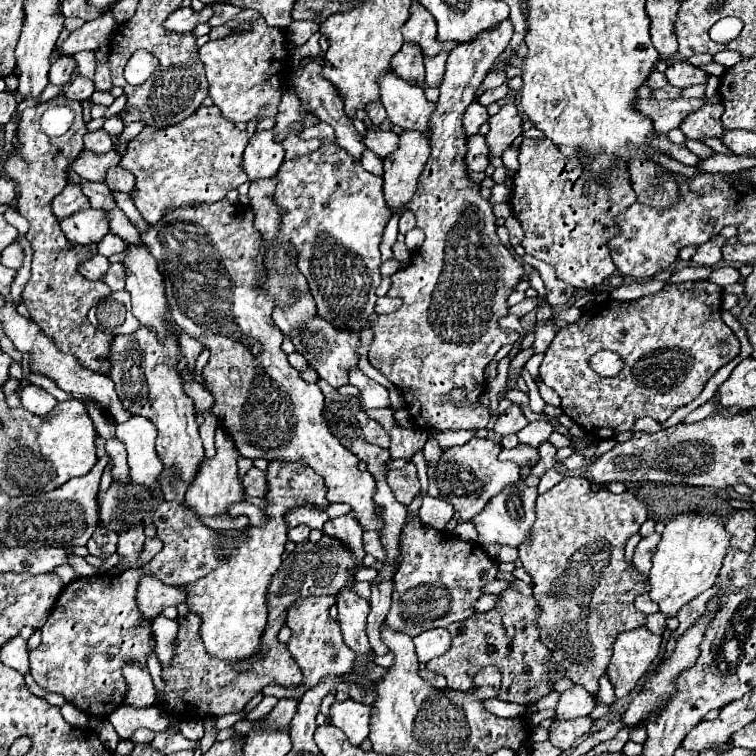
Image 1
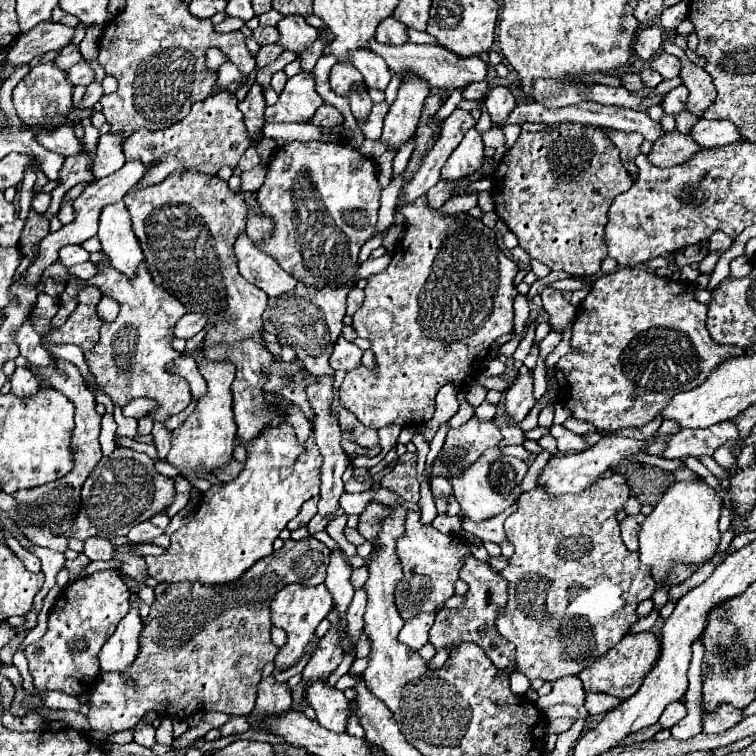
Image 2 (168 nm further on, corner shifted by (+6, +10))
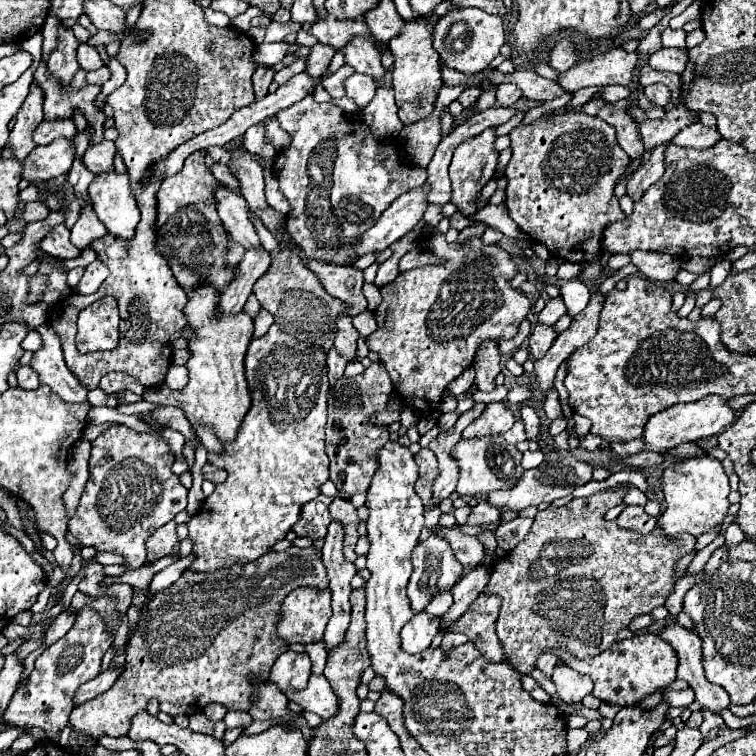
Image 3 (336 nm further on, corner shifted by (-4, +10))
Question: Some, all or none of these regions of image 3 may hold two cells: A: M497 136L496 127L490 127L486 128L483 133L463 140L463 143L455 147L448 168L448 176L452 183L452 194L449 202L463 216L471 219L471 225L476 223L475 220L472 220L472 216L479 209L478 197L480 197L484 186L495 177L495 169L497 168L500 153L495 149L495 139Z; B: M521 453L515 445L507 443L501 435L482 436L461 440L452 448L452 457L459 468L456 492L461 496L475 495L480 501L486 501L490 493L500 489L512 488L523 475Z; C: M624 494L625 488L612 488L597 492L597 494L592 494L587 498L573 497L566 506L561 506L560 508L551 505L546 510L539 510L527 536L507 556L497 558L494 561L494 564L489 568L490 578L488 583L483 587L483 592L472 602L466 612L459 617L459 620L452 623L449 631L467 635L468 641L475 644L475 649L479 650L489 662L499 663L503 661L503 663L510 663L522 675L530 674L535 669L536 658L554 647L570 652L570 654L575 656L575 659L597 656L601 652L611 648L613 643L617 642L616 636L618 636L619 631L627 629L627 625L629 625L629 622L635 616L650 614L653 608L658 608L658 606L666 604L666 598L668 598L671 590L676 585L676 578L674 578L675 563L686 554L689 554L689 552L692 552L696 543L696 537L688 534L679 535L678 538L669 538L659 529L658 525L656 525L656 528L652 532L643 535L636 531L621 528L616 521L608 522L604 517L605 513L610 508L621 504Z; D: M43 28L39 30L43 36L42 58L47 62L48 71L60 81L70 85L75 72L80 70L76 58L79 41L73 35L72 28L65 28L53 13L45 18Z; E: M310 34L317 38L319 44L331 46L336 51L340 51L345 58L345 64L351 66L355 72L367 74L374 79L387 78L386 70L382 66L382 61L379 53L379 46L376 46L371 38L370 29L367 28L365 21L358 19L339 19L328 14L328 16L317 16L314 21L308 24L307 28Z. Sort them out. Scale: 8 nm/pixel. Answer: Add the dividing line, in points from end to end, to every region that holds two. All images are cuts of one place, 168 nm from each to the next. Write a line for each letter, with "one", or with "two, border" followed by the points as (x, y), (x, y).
A: one
B: one
C: two, border (481, 593), (494, 594), (501, 601), (494, 631), (504, 654), (502, 660)
D: two, border (61, 25), (57, 30), (56, 44), (50, 50), (47, 61)
E: two, border (370, 38), (362, 34), (356, 34), (340, 51)

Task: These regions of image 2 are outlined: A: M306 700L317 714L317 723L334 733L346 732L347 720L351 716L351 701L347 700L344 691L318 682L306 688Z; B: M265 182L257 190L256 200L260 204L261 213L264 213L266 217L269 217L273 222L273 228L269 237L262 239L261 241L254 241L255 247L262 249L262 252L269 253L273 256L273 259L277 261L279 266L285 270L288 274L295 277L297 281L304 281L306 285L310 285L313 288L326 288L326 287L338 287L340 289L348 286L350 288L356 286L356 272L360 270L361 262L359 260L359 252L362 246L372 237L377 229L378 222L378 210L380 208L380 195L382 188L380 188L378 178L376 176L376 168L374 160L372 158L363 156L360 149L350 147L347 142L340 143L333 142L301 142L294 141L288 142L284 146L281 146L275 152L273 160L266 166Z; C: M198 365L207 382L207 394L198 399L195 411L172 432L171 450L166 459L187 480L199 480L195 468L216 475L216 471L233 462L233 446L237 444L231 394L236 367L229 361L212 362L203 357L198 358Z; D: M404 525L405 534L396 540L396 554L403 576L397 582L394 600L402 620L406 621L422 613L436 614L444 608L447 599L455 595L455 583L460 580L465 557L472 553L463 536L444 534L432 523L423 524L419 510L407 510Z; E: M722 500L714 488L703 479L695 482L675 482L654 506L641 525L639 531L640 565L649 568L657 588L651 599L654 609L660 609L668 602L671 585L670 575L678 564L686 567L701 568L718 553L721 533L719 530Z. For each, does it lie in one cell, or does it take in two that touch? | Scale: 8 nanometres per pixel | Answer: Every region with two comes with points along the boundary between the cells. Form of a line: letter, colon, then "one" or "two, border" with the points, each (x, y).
A: one
B: one
C: one
D: one
E: one

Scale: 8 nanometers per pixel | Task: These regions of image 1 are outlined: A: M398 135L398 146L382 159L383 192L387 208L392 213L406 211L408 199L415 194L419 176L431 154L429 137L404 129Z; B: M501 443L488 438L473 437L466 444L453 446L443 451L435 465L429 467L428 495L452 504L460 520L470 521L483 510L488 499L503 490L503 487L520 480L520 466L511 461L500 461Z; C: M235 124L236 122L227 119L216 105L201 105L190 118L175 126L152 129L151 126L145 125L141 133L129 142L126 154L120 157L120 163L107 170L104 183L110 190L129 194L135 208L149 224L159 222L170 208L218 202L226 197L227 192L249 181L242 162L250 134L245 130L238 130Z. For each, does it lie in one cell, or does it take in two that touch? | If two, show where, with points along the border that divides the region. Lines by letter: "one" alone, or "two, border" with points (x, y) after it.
A: one
B: one
C: two, border (119, 165), (133, 177), (134, 185), (130, 194)

